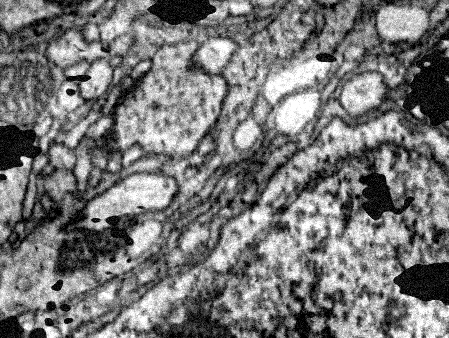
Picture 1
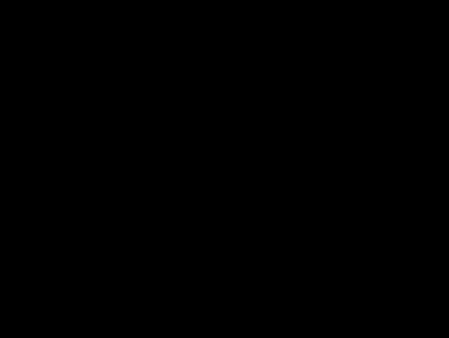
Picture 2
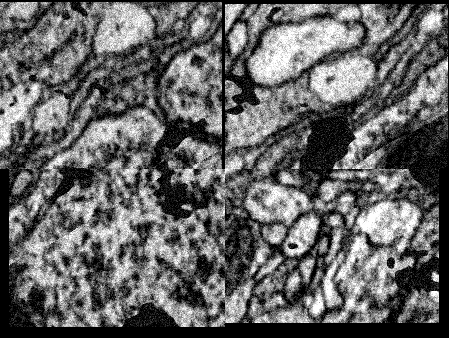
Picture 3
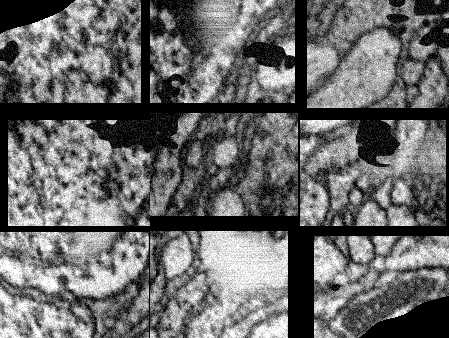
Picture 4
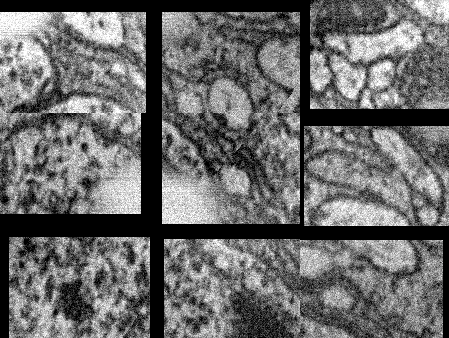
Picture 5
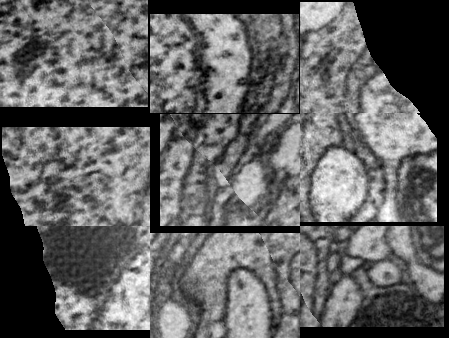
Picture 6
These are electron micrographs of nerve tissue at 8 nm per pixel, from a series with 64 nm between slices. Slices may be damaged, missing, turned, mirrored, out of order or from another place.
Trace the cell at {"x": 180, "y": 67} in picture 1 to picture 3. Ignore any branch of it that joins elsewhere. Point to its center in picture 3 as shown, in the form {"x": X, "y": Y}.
{"x": 380, "y": 273}

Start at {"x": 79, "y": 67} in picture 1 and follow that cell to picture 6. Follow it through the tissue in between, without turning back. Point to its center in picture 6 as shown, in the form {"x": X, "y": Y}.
{"x": 384, "y": 272}

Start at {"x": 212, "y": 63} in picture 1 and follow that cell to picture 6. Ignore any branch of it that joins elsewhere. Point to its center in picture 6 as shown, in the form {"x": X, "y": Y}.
{"x": 338, "y": 183}

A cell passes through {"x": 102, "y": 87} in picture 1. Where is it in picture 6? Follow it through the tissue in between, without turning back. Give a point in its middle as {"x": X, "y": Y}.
{"x": 367, "y": 241}

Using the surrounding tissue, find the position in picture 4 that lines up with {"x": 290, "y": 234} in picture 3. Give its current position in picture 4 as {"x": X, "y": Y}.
{"x": 382, "y": 220}

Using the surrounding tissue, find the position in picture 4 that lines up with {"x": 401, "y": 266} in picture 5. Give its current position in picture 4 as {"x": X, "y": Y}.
{"x": 387, "y": 31}

